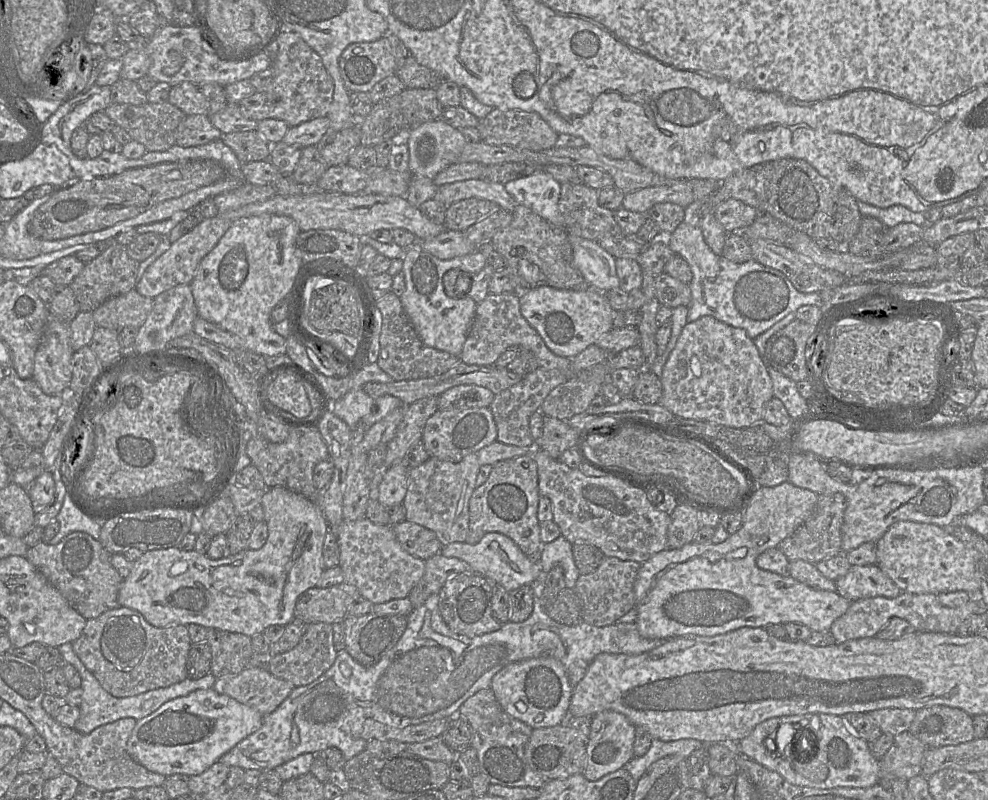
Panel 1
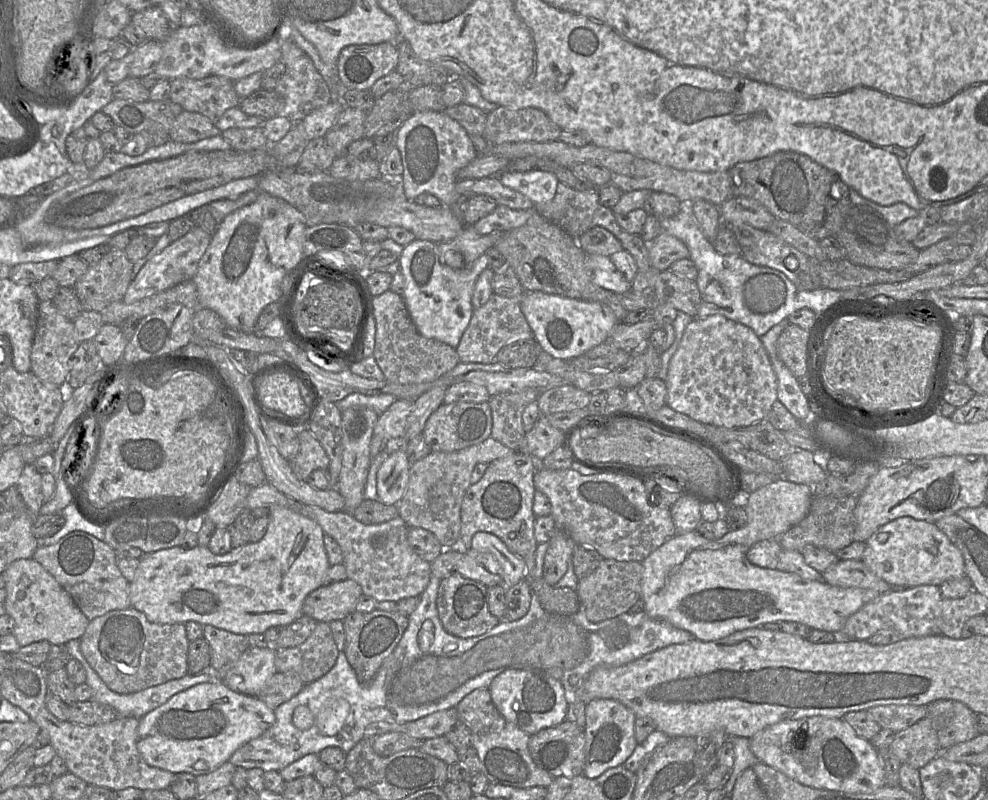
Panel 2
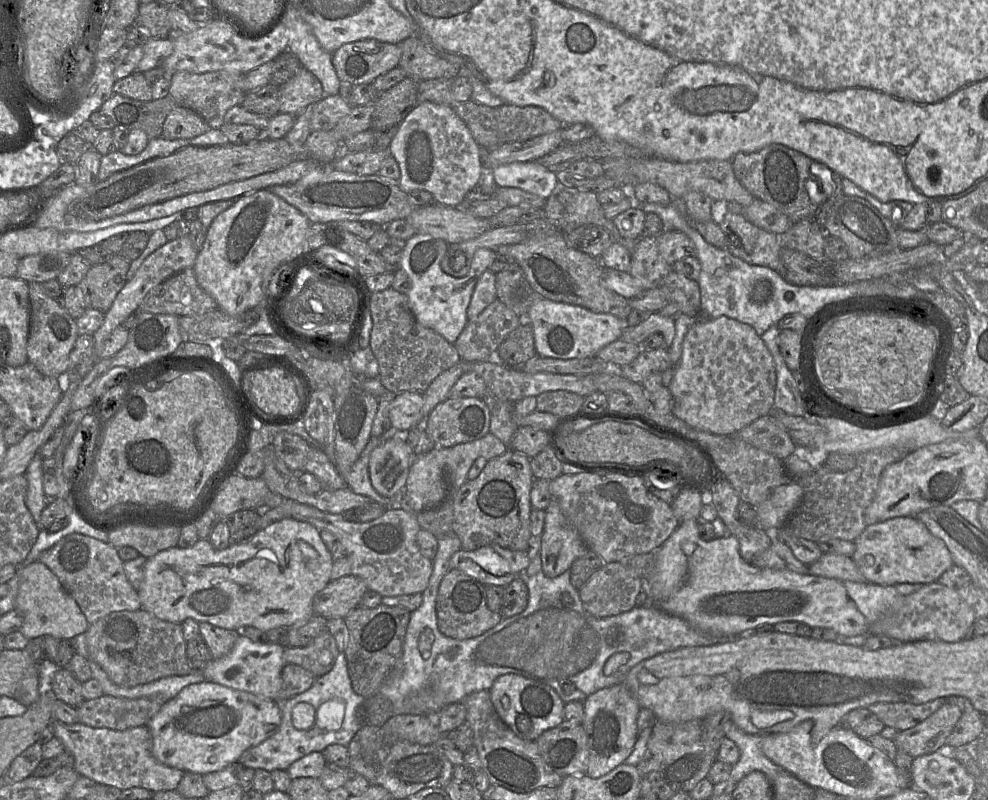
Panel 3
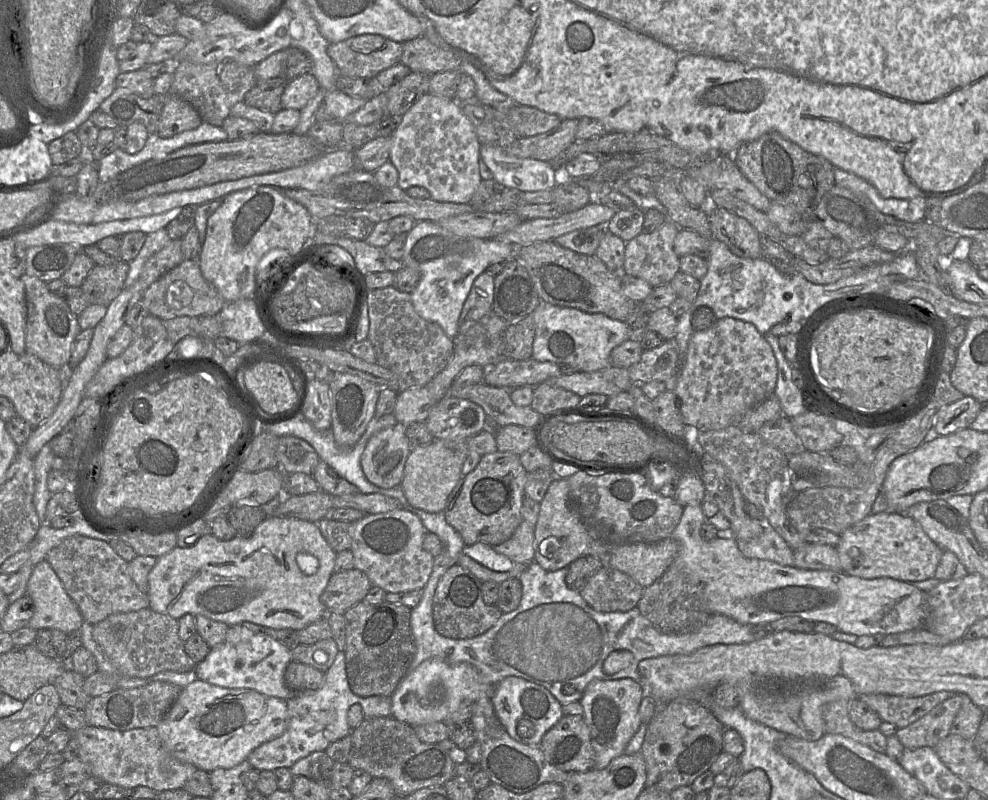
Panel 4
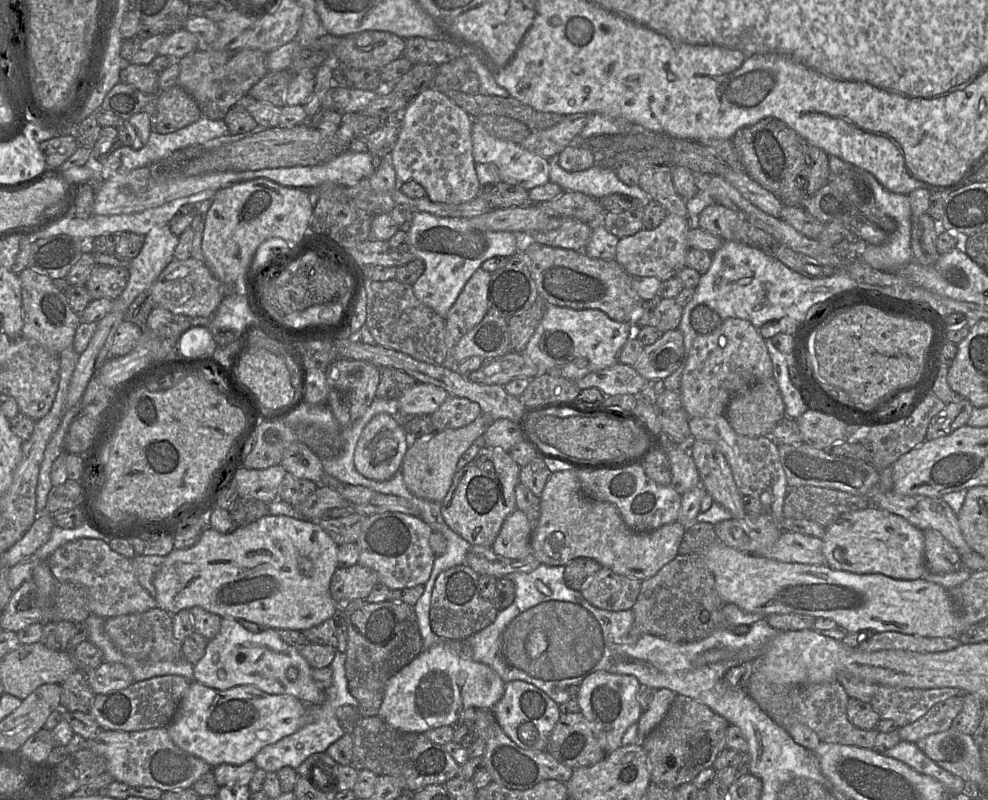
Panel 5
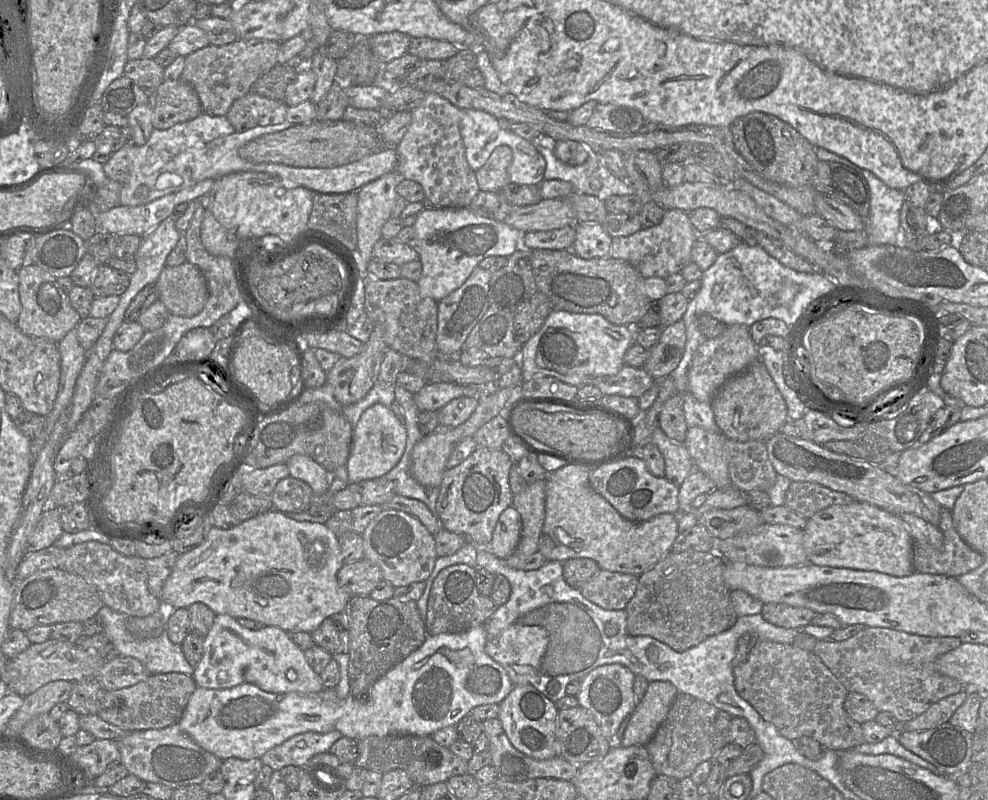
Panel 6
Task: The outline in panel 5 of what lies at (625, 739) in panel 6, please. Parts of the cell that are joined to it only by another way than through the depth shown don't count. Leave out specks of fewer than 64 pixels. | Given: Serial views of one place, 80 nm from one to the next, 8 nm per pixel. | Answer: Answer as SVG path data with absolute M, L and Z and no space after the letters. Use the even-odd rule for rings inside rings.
M667 688L654 690L648 708L642 712L638 724L638 741L643 741L663 720L676 693Z

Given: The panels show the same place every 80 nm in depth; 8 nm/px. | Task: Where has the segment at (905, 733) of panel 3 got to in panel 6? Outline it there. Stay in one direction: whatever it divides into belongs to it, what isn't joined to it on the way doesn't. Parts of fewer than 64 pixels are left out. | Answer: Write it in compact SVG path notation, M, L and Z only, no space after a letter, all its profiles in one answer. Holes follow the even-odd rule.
M960 691L939 700L924 713L904 723L902 731L923 731L949 722L954 712L964 703L967 696L965 691Z

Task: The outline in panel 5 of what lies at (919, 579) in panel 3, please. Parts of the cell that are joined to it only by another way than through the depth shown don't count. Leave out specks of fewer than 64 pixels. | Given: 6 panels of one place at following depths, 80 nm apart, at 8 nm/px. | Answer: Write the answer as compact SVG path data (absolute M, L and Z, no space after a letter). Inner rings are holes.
M870 505L845 513L824 528L823 554L826 565L833 569L856 574L881 573L900 580L920 579L927 571L924 533L899 515Z

